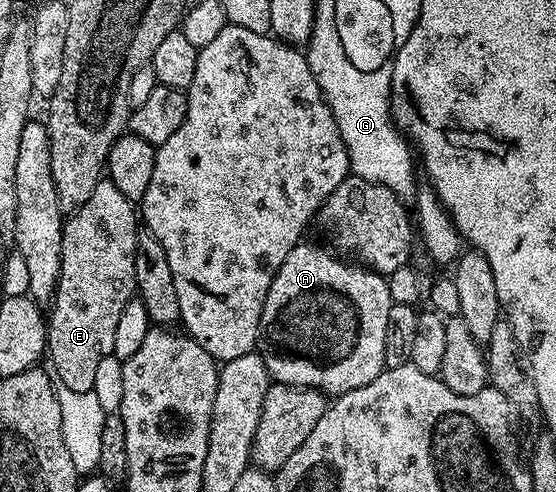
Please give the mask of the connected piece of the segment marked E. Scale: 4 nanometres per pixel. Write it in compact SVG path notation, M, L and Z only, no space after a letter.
M108 178L99 180L92 198L65 217L62 226L62 261L60 278L54 287L54 299L48 308L46 322L46 352L54 363L53 375L58 384L69 390L92 391L96 382L96 366L100 358L111 355L115 341L116 326L125 304L135 299L134 255L136 238L140 231L140 216L135 205Z

